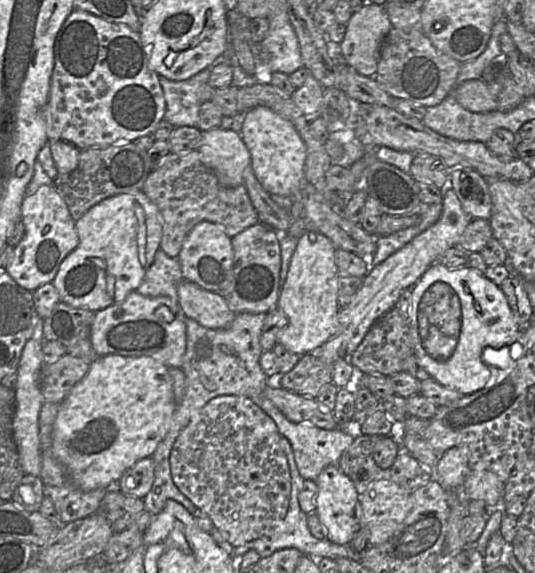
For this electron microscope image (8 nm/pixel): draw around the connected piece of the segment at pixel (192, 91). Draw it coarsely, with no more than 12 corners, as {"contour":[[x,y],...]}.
{"contour":[[213,66],[187,80],[159,76],[163,119],[175,128],[198,127],[200,88]]}

